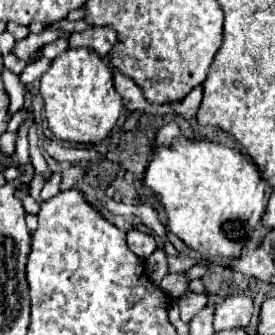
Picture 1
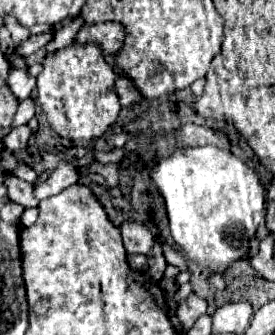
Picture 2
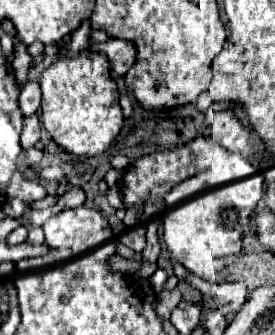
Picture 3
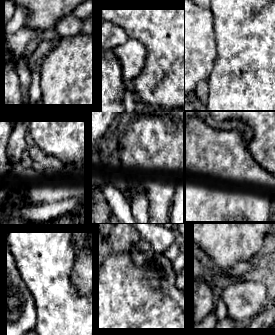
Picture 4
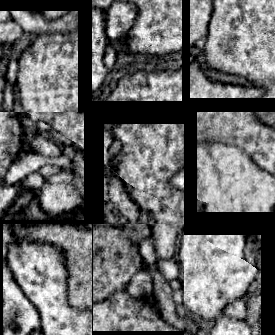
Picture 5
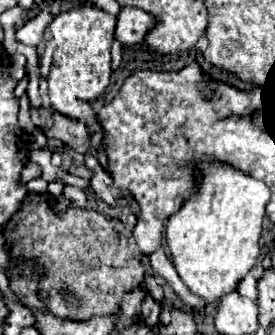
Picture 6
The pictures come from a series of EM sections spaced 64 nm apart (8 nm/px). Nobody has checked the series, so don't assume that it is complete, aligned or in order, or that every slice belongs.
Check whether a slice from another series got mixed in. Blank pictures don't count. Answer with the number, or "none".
none

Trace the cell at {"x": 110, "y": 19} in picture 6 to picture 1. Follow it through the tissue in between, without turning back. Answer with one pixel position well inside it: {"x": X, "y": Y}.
{"x": 82, "y": 107}

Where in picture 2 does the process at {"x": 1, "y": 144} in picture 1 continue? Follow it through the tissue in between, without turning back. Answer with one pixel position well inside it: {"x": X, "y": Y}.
{"x": 19, "y": 137}

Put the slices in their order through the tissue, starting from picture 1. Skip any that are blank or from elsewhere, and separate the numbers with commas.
1, 2, 3, 4, 5, 6

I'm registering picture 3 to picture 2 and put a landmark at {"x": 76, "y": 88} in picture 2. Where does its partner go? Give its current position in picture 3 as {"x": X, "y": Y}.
{"x": 80, "y": 108}

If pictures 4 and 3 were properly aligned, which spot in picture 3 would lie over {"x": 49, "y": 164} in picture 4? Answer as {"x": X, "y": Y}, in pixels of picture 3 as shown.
{"x": 63, "y": 150}

